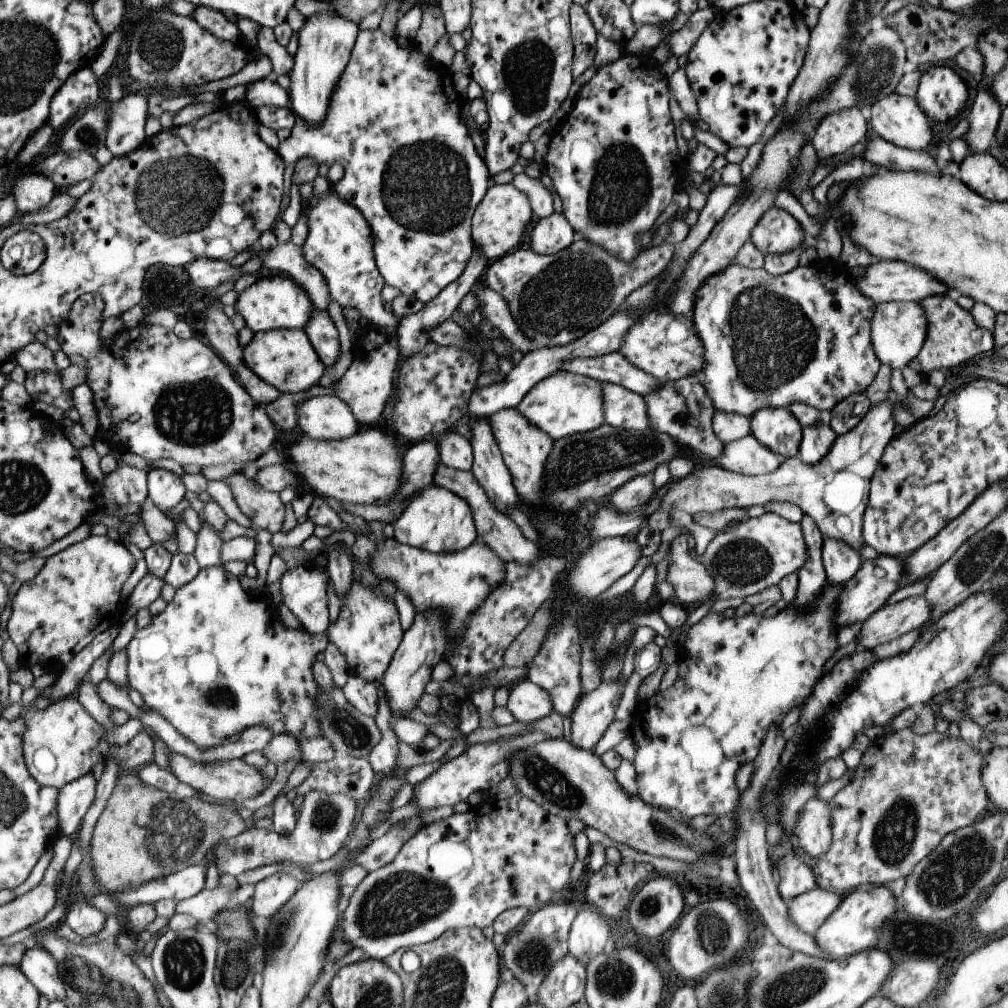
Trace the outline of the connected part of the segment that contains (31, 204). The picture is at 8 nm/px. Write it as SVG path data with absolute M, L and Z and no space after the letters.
M30 171L16 179L10 194L16 198L17 210L22 214L30 214L50 204L56 194L56 186L50 176Z

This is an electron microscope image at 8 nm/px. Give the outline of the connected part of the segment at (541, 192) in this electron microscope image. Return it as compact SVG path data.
M522 172L518 175L513 175L512 183L514 186L528 196L530 206L538 218L546 218L554 212L553 196L539 179L530 178L526 173Z

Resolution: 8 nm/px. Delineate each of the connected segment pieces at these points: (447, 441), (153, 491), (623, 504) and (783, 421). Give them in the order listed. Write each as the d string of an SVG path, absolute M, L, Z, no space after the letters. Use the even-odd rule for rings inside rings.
M455 430L437 436L440 460L446 466L470 471L473 466L472 445L470 441Z
M152 469L147 472L147 493L149 500L163 513L174 508L184 499L187 488L180 476L166 469Z
M651 474L636 476L634 480L622 484L616 492L613 492L611 504L616 512L628 514L636 508L644 507L656 492L652 479Z
M788 407L760 408L750 418L750 435L782 459L796 457L802 440L803 426Z

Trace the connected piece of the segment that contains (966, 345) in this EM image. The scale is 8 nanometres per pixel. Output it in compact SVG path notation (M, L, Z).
M944 292L942 296L924 298L918 304L924 308L926 318L928 318L928 330L926 330L924 344L922 344L918 356L912 362L909 362L907 366L910 366L912 370L916 370L921 376L926 377L930 372L940 370L940 368L960 366L966 360L970 362L976 356L995 349L992 332L977 325L970 311L956 302L955 294Z

